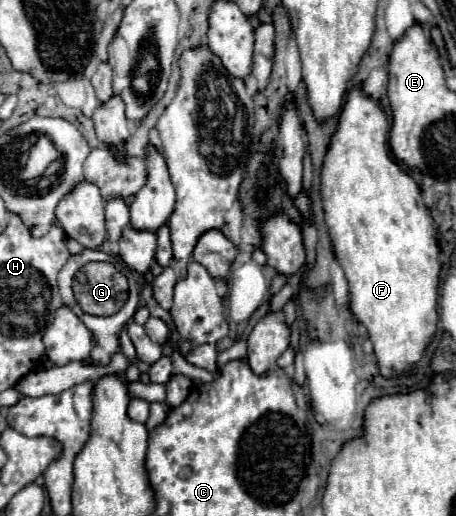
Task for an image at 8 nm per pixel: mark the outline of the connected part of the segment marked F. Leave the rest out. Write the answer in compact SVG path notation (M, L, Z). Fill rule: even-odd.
M360 85L352 87L340 111L338 127L332 133L328 151L324 155L320 193L324 221L328 225L332 247L348 279L350 311L368 329L368 337L374 345L380 373L384 377L396 377L406 373L420 361L426 345L436 333L440 247L436 241L434 221L428 213L428 207L422 201L420 187L406 171L402 171L402 167L390 155L388 131L390 123L382 105L370 95L366 95Z

